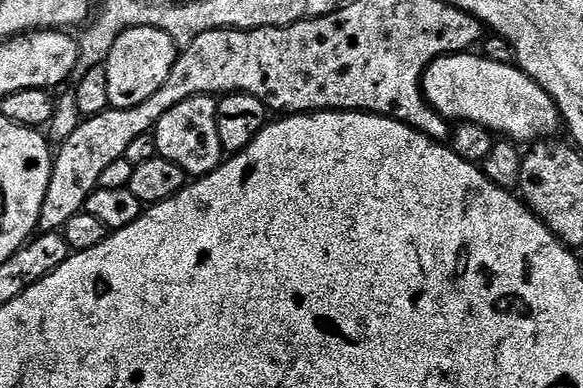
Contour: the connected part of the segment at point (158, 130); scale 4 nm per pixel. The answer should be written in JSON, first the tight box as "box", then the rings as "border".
{"box":[153,95,225,178],"border":[[[200,95],[177,103],[173,111],[165,111],[153,130],[158,156],[177,163],[192,178],[206,177],[225,160],[221,135],[217,135],[217,101],[214,96]]]}

